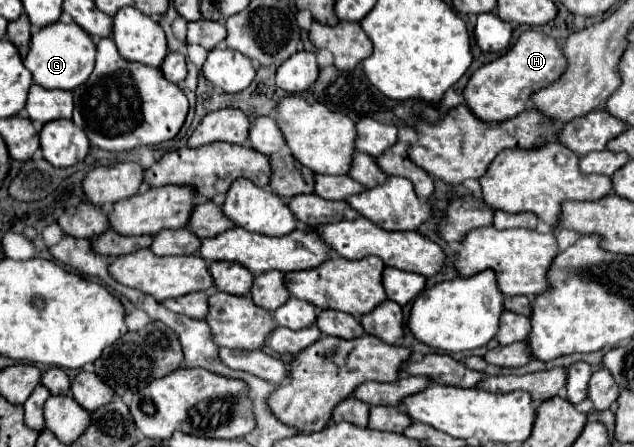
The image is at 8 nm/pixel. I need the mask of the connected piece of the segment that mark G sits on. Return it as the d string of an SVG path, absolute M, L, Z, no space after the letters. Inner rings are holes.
M54 22L44 28L40 28L36 34L32 34L30 42L30 52L24 58L24 66L32 72L32 78L38 86L42 88L64 88L72 90L86 82L86 78L94 70L94 56L96 56L96 46L78 24L70 22Z

